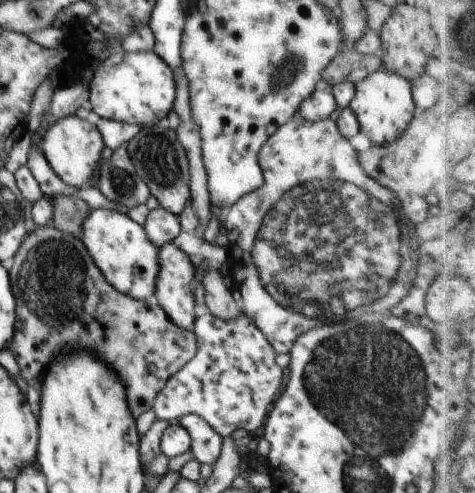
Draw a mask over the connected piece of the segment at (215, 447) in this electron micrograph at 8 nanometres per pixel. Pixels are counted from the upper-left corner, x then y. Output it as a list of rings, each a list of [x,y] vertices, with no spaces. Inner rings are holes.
[[[186,414],[178,419],[179,425],[186,429],[191,438],[191,450],[194,459],[201,464],[214,466],[220,460],[223,438],[214,432],[214,428],[197,414]]]

